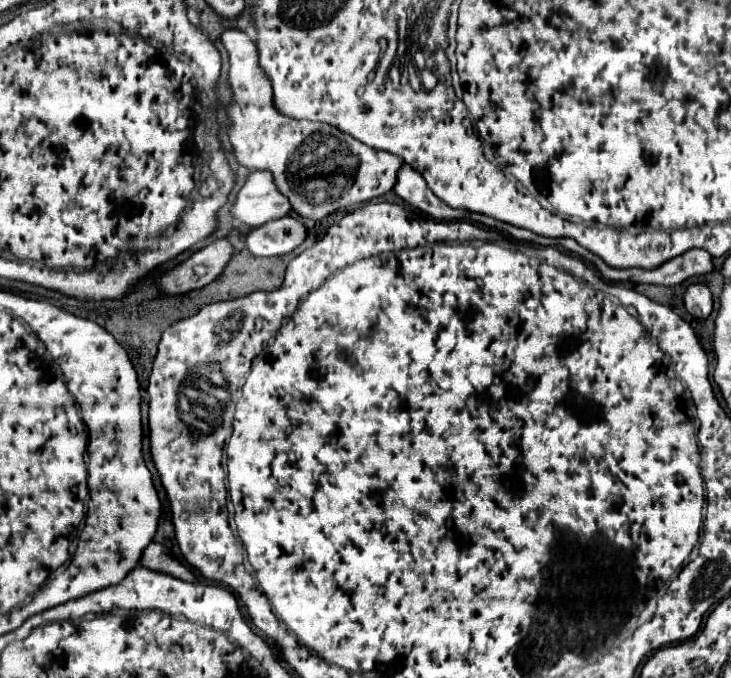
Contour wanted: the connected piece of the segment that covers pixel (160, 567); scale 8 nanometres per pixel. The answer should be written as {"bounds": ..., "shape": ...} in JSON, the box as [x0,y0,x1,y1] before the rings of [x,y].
{"bounds":[141,543,197,581],"shape":[[[149,543],[147,545],[147,549],[143,551],[143,557],[141,557],[141,565],[147,567],[147,569],[153,569],[153,571],[161,571],[161,573],[179,577],[183,581],[197,581],[195,575],[183,563],[173,559],[169,555],[169,551],[159,543]]]}

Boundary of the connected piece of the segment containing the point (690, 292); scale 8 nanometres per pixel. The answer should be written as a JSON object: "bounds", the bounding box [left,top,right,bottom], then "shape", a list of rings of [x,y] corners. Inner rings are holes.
{"bounds":[685,283,713,319],"shape":[[[705,283],[689,285],[689,289],[685,293],[685,307],[695,319],[707,319],[713,309],[711,289]]]}

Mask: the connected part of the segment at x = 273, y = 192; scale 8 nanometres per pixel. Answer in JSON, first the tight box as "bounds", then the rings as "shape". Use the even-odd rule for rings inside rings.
{"bounds":[231,171,291,227],"shape":[[[253,171],[249,175],[249,181],[241,187],[237,203],[231,211],[241,223],[259,227],[267,221],[289,215],[291,203],[277,189],[275,179],[269,171]]]}

